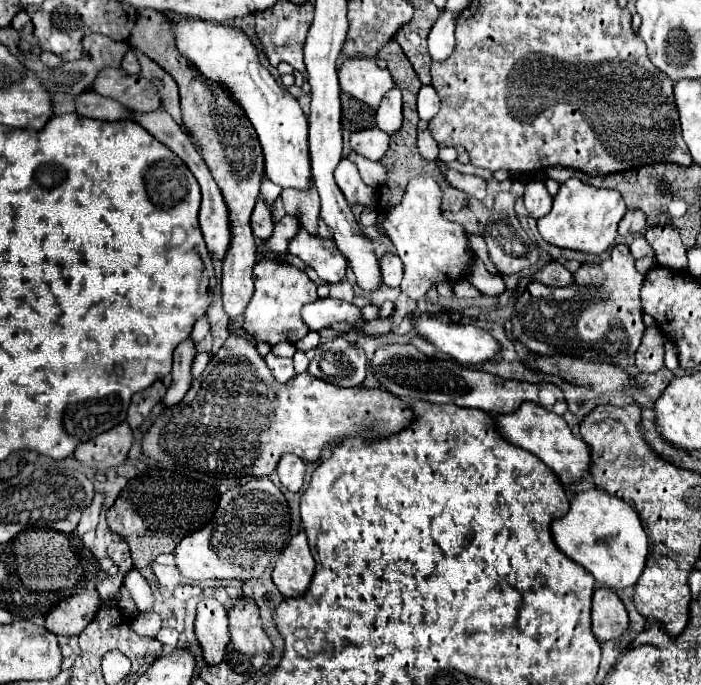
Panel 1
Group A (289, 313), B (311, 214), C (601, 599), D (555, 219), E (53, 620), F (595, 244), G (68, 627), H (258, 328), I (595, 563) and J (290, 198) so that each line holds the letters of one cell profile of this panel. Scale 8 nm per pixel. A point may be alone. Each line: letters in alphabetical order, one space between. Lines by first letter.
A H
B J
C
D F
E G
I

